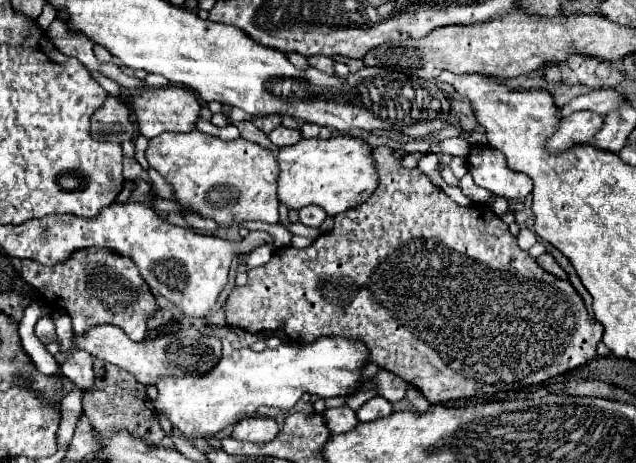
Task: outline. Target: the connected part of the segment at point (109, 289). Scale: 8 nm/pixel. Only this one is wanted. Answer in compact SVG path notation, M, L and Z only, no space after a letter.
M109 248L75 250L65 262L55 266L43 266L33 260L21 260L21 264L21 278L37 288L53 310L67 312L73 330L79 334L93 324L113 324L135 342L141 342L147 334L147 320L159 312L159 304L135 262Z

